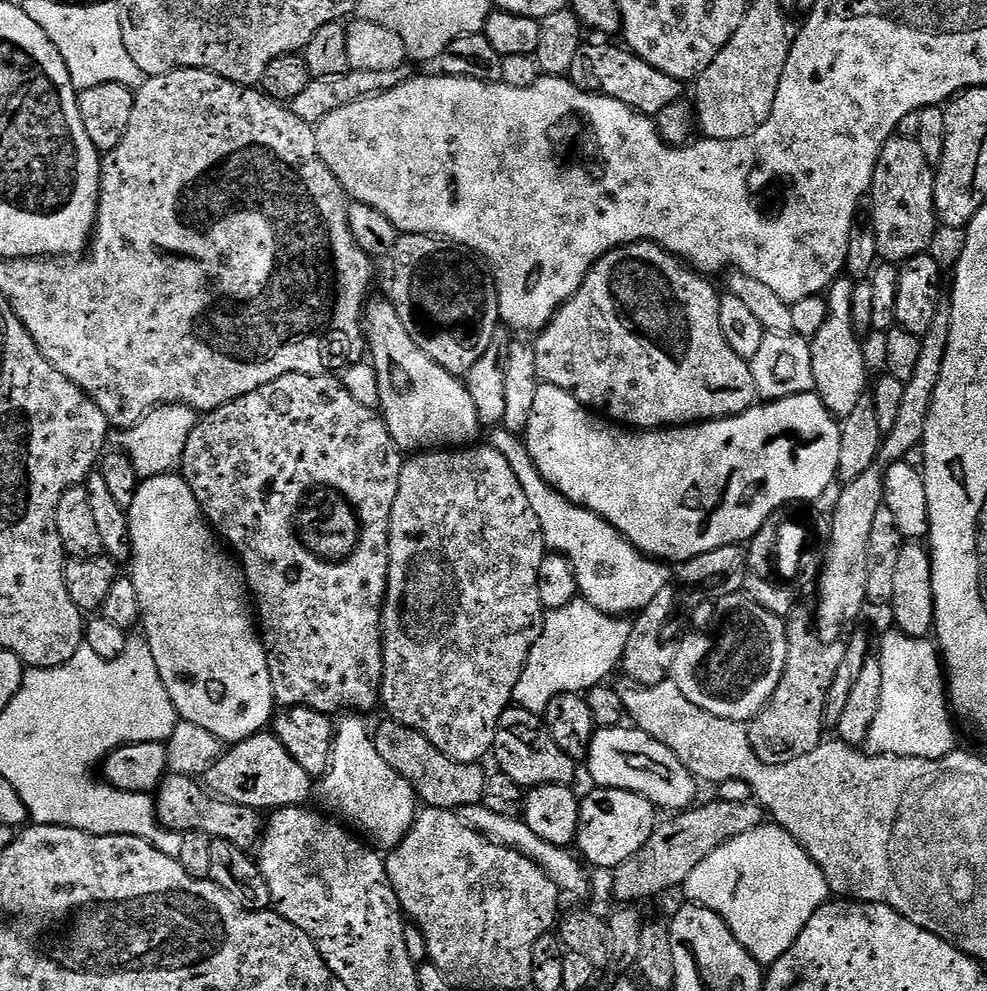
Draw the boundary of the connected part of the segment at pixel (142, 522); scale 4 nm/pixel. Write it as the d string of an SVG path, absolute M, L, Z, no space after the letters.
M180 474L150 476L140 480L138 490L134 494L134 502L126 511L128 521L130 522L130 538L132 539L130 575L134 582L134 590L138 590L140 618L142 629L144 628L142 636L150 646L150 654L154 654L154 666L158 666L158 674L174 702L177 717L186 722L194 722L194 726L202 726L202 730L210 730L210 734L214 734L221 742L228 746L237 744L240 740L250 738L258 732L265 731L273 723L274 719L272 683L270 682L270 670L268 669L268 655L264 649L263 639L258 631L257 621L254 619L254 604L250 599L248 582L244 578L241 565L229 555L225 545L218 539L217 533L213 531L208 521L204 519L198 502L194 498L194 490L190 490L190 486L184 480L183 475Z

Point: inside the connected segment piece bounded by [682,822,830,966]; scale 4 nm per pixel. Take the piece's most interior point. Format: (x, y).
(764, 884)

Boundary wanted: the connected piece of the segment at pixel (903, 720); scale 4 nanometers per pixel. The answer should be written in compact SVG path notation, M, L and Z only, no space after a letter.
M893 630L881 638L880 644L878 640L878 652L879 648L882 694L866 741L867 751L878 756L921 756L927 760L940 760L957 751L946 669L937 645L931 639Z

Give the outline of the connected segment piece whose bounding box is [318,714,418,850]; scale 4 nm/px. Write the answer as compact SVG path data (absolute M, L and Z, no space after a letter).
M348 714L345 717L341 724L339 722L335 725L330 763L328 771L319 777L318 796L320 792L325 809L333 808L337 817L345 816L340 818L347 821L353 829L361 828L356 830L363 833L373 845L391 850L400 844L402 838L406 838L406 834L412 829L418 815L417 794L412 784L406 782L406 778L386 766L382 754L378 754L376 749L373 733L364 725L365 717L360 714Z

